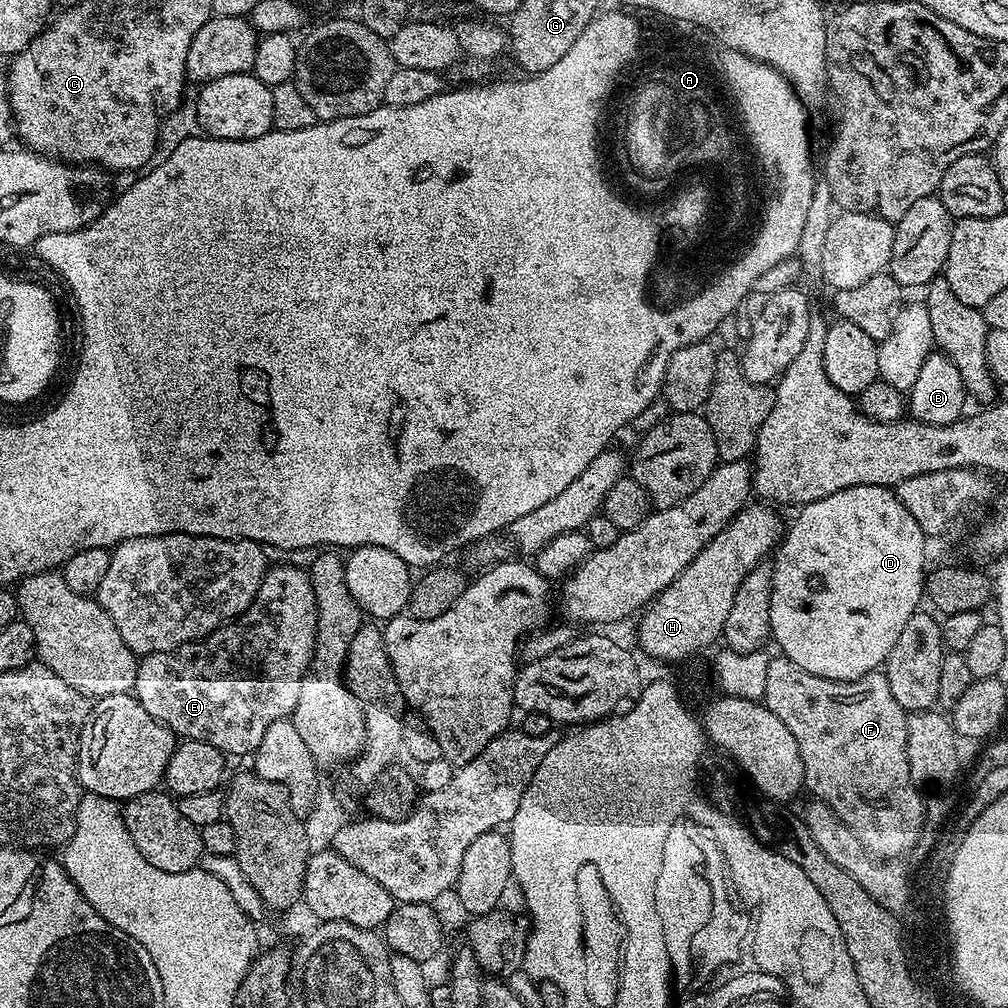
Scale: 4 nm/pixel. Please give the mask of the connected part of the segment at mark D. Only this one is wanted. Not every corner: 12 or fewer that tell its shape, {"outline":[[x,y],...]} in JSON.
{"outline":[[838,490],[775,549],[771,639],[827,680],[888,659],[926,592],[895,491]]}

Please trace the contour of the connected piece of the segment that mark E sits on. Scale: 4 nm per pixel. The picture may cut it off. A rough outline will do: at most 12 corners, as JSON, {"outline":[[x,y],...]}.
{"outline":[[269,567],[209,636],[139,657],[134,695],[228,758],[289,719],[312,661],[307,571]]}

